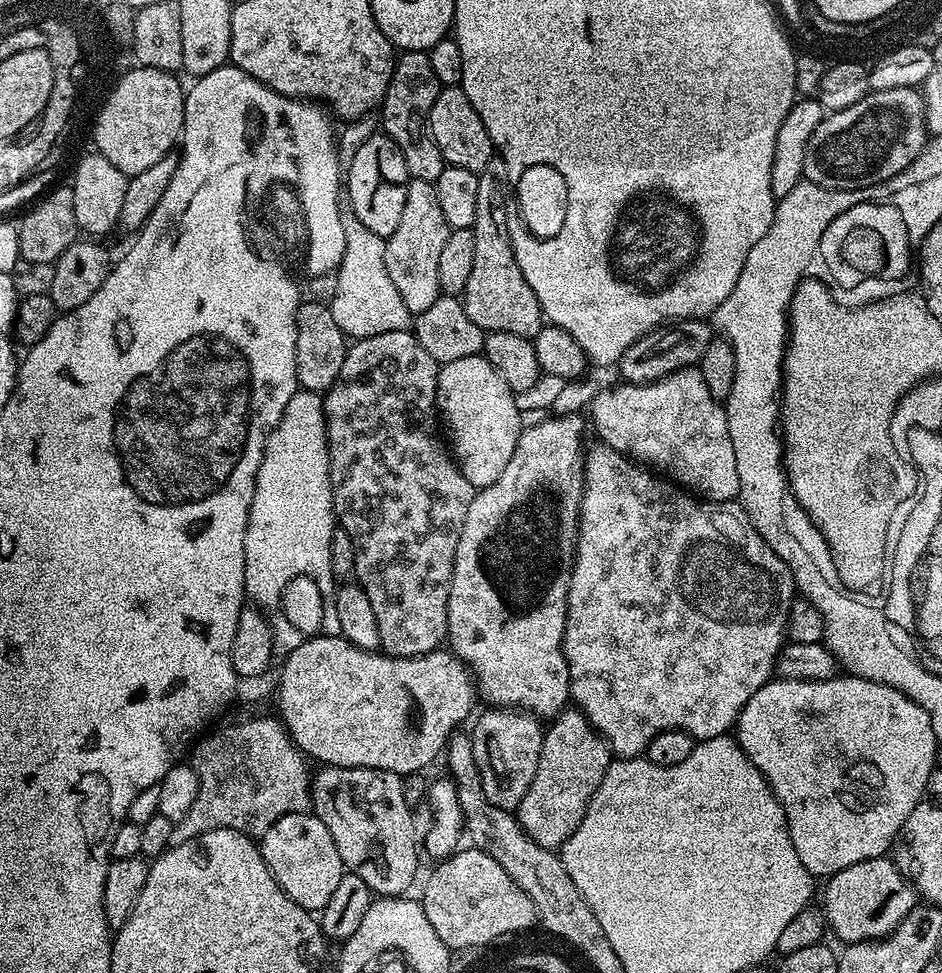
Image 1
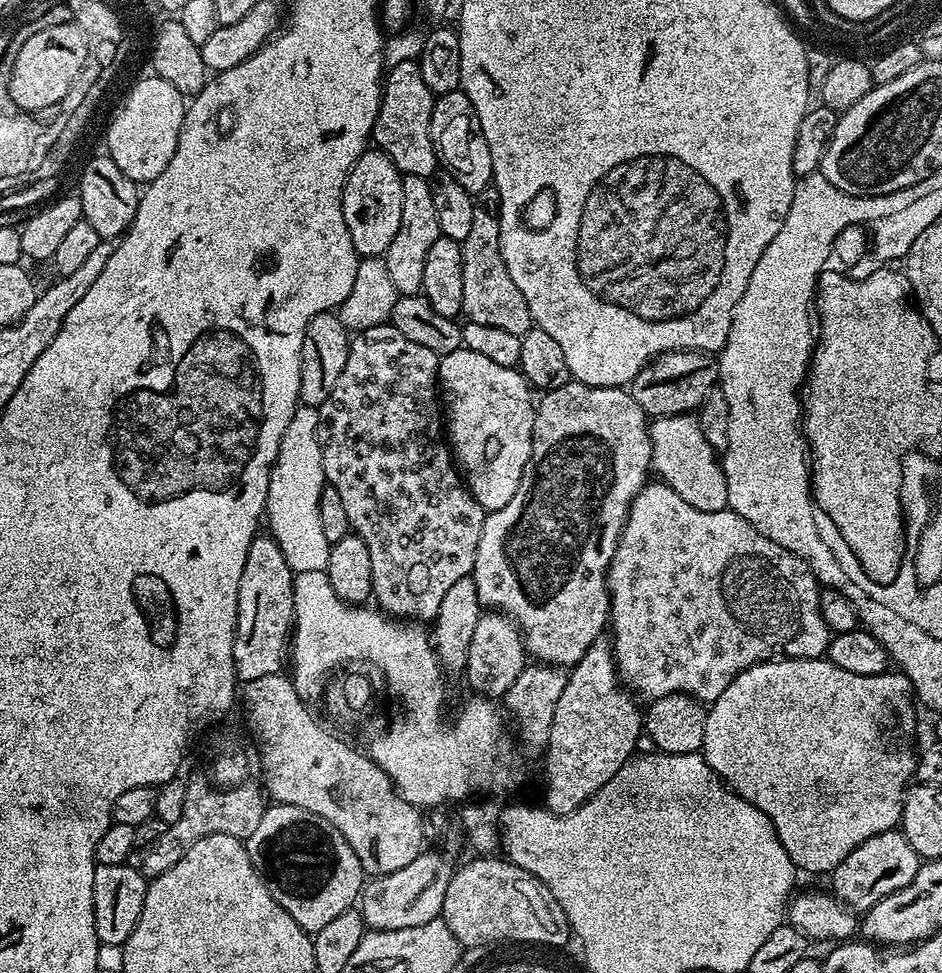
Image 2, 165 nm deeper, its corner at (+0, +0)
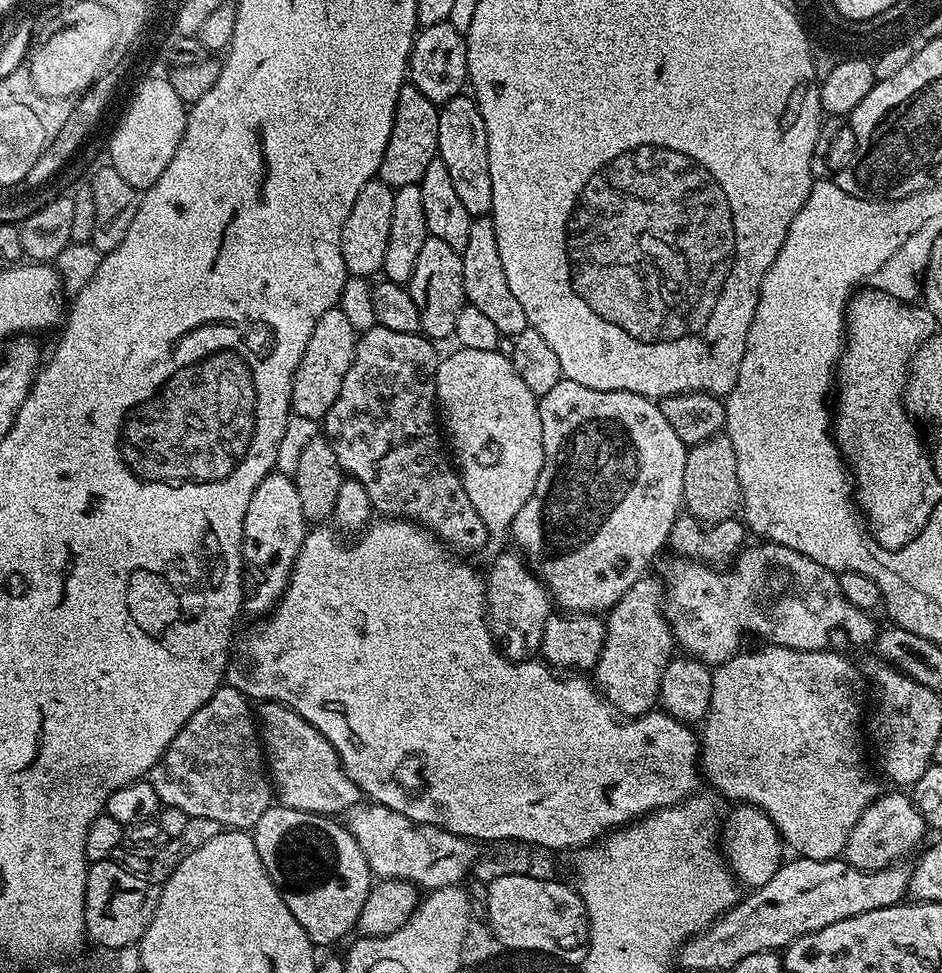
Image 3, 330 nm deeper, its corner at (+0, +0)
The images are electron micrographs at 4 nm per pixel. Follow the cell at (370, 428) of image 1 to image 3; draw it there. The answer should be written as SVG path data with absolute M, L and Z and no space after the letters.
M377 326L369 332L359 333L352 365L350 370L346 370L346 378L342 378L342 390L338 390L334 406L330 406L324 415L322 435L330 442L334 458L338 458L340 471L345 477L362 482L373 509L381 517L403 518L422 524L439 536L453 553L468 554L464 552L476 552L490 540L490 533L482 518L478 518L478 510L474 510L470 498L466 498L466 490L457 469L446 455L438 431L436 348L437 345L427 336L414 332L386 330Z

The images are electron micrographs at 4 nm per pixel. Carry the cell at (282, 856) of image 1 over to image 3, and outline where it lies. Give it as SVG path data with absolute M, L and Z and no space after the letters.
M271 806L265 810L262 818L250 832L254 846L258 850L258 858L262 858L262 866L270 882L274 882L290 914L298 918L298 926L306 930L306 934L316 946L332 944L335 940L342 939L348 931L352 932L355 929L368 891L374 884L372 871L356 839L341 823L338 825L335 822L331 815Z

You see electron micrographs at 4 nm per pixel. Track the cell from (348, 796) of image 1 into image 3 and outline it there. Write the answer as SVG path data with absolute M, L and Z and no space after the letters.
M263 701L256 718L273 797L281 807L336 816L361 803L360 787L345 773L337 752L301 715L282 703Z

